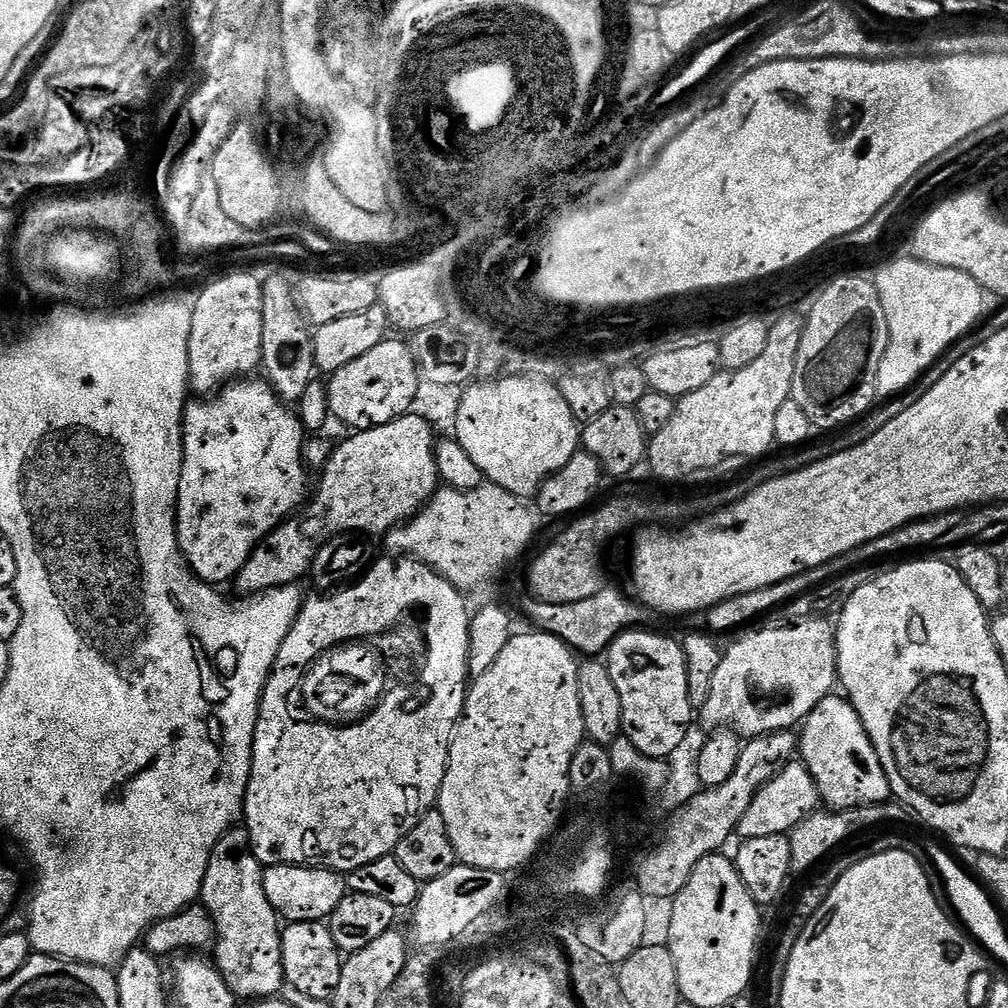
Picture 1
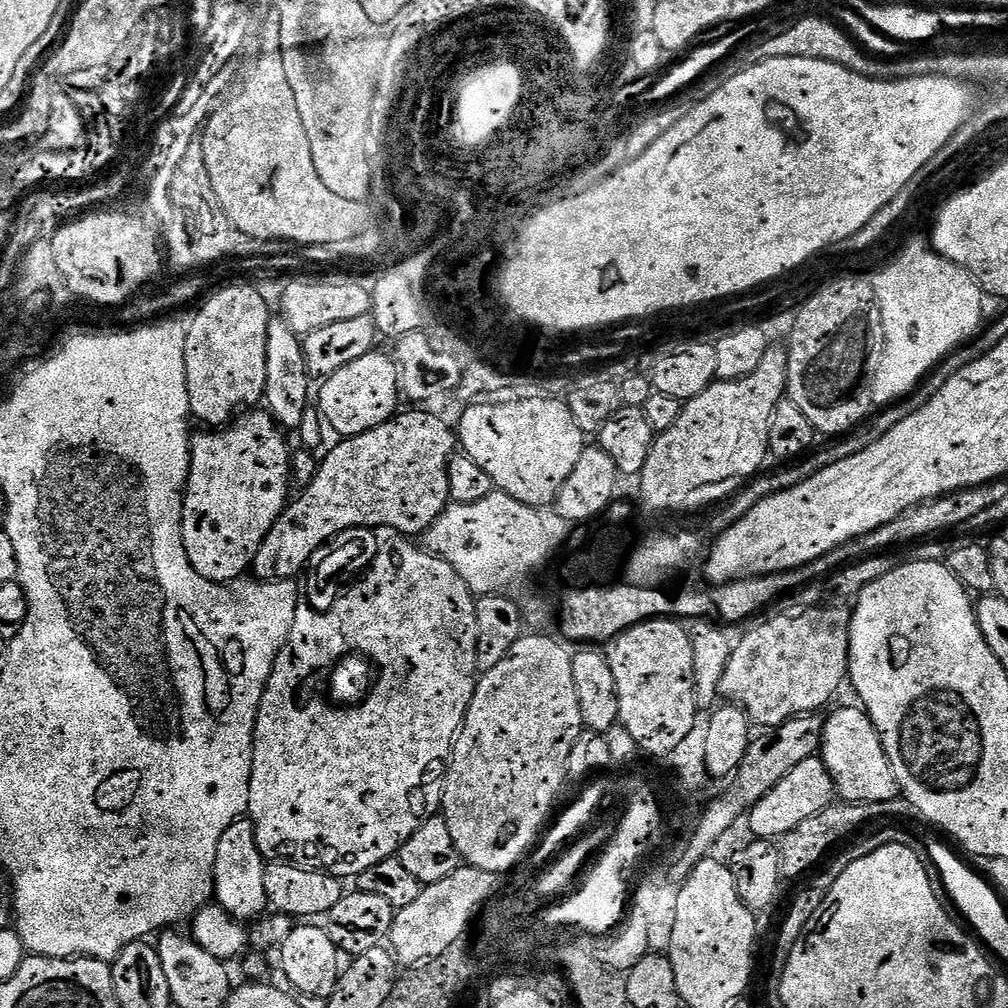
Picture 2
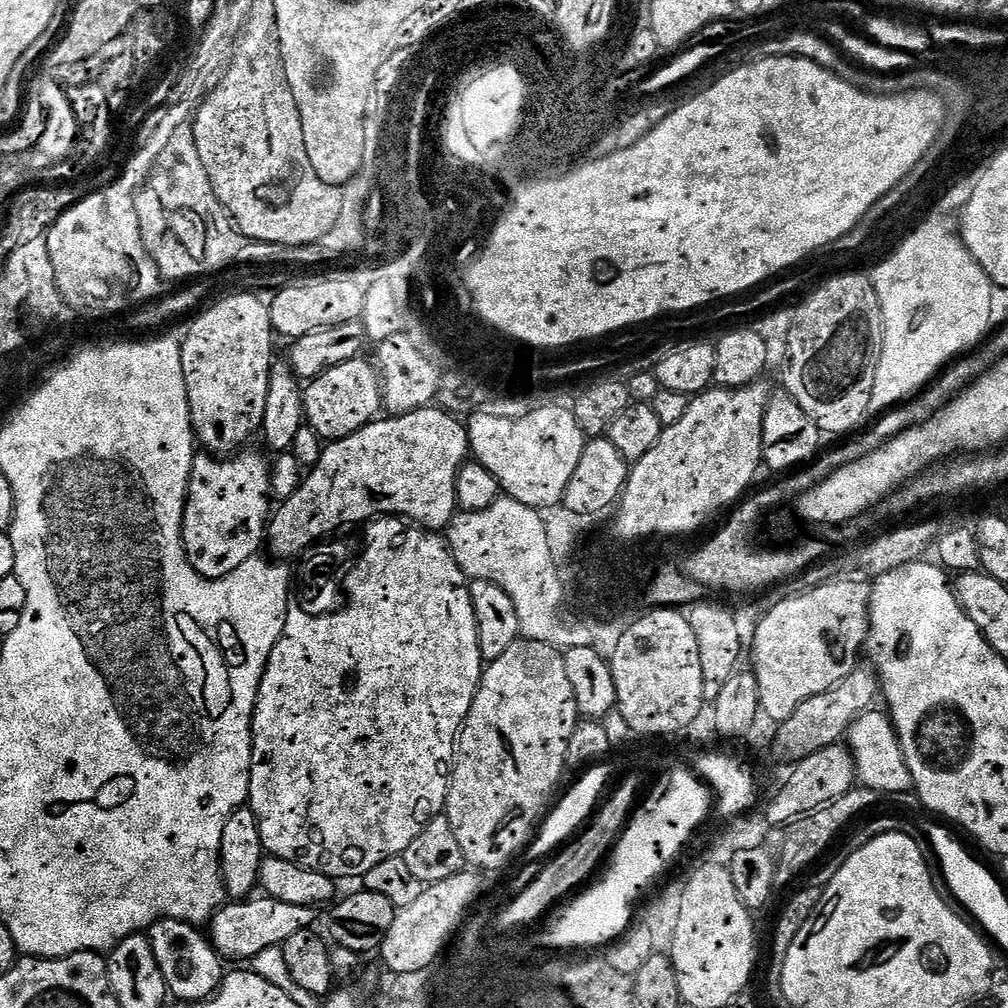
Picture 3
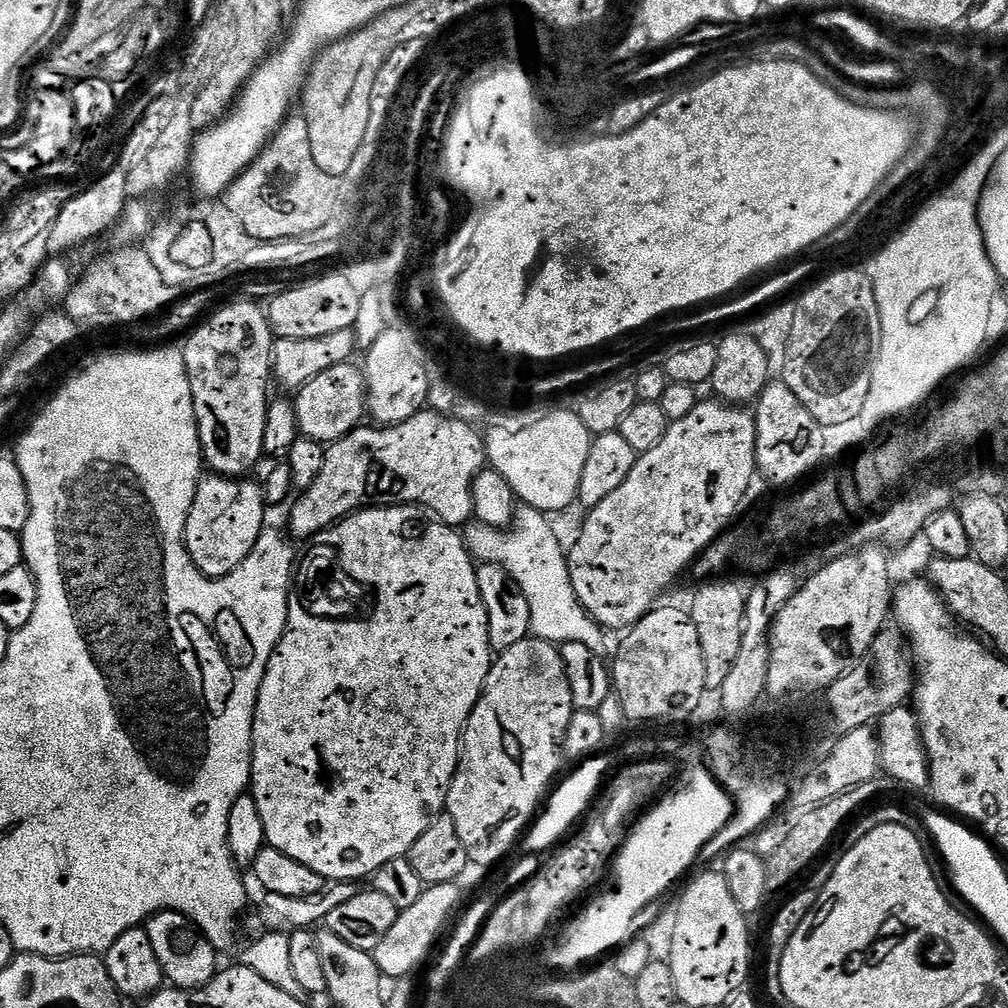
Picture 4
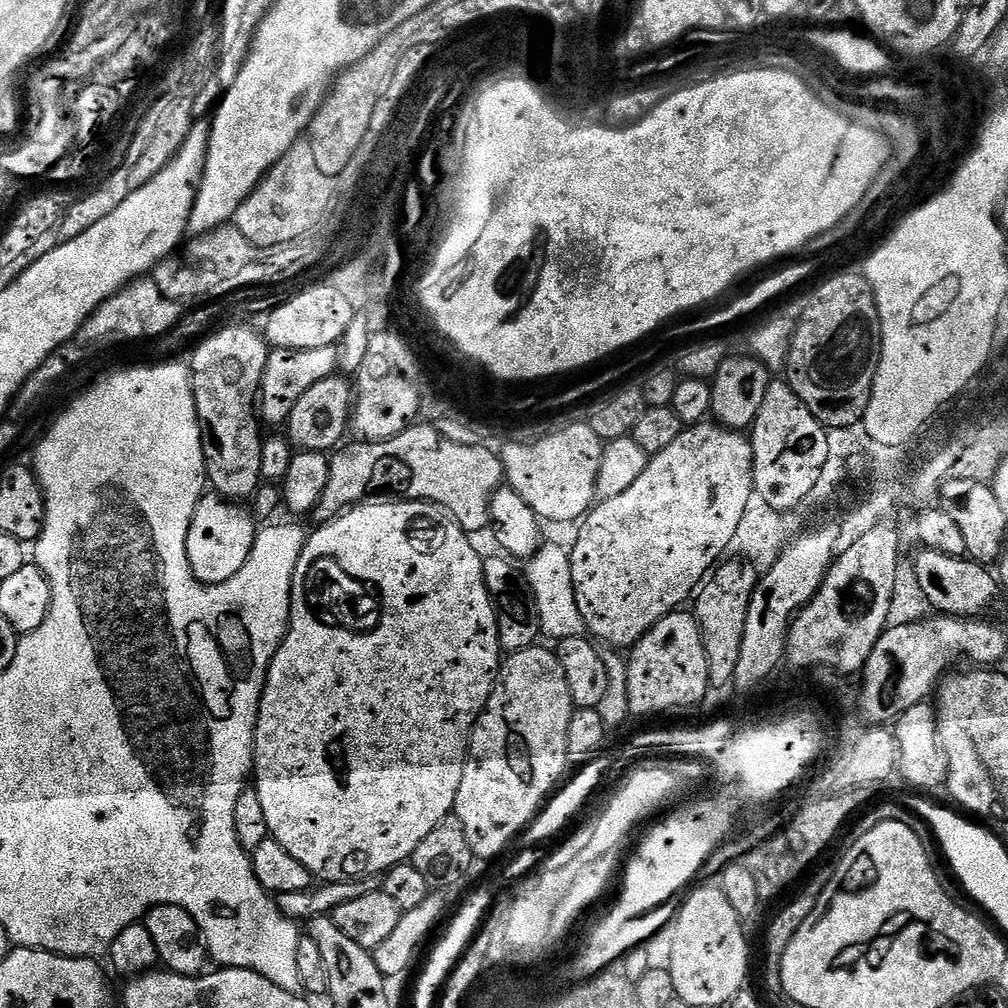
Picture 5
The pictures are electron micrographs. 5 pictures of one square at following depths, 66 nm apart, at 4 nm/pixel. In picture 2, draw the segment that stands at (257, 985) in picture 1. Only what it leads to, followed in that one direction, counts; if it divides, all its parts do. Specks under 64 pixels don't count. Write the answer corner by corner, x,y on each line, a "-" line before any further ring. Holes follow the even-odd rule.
241,818
226,826
226,834
218,838
218,854
214,854
214,878
212,891
215,903
220,904
235,920
252,922
265,915
266,870
264,855
258,850
251,819

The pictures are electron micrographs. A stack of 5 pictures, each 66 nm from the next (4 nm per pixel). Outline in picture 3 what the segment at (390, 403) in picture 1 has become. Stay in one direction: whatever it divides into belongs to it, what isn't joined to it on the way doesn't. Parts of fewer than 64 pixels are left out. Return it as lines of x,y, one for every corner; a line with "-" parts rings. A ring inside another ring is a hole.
357,358
350,362
342,362
333,368
325,368
324,373
317,376
314,380
307,381
304,388
304,414
307,427
320,436
321,441
331,442
341,440
344,436
354,434
362,430
366,425
371,424
373,420
381,415
384,402
384,390
377,365
372,364
365,358

